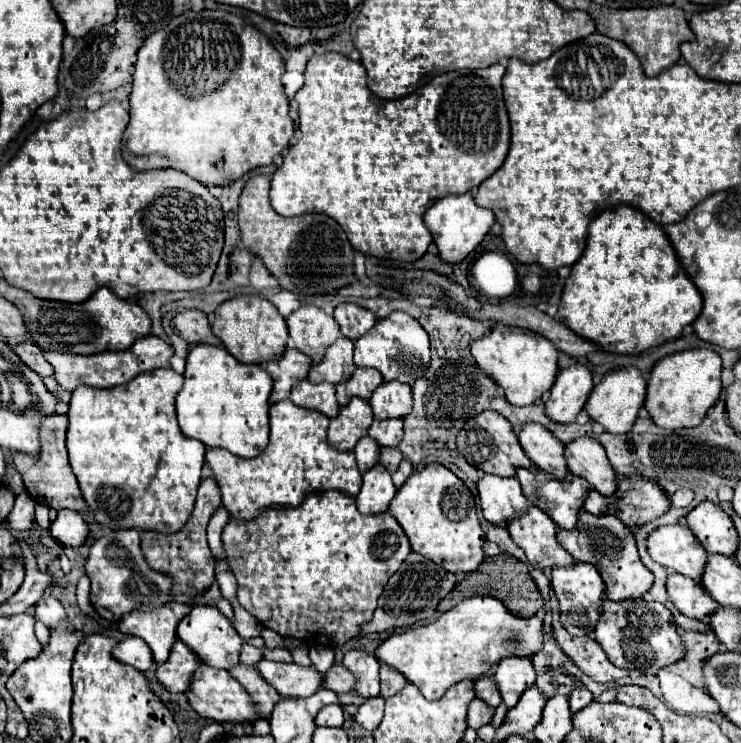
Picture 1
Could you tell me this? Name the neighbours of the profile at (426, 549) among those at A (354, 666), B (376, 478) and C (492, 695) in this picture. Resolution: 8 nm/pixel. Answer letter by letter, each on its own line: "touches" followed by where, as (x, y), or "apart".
A: apart
B: touches (391, 499)
C: apart

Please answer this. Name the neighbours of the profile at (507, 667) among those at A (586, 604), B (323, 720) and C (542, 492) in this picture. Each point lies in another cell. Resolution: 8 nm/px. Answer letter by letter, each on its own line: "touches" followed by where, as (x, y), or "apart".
A: apart
B: apart
C: apart

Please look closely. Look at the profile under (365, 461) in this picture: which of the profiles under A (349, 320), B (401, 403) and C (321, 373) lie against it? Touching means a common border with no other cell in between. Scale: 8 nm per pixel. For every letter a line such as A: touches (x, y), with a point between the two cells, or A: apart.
A: apart
B: apart
C: apart

